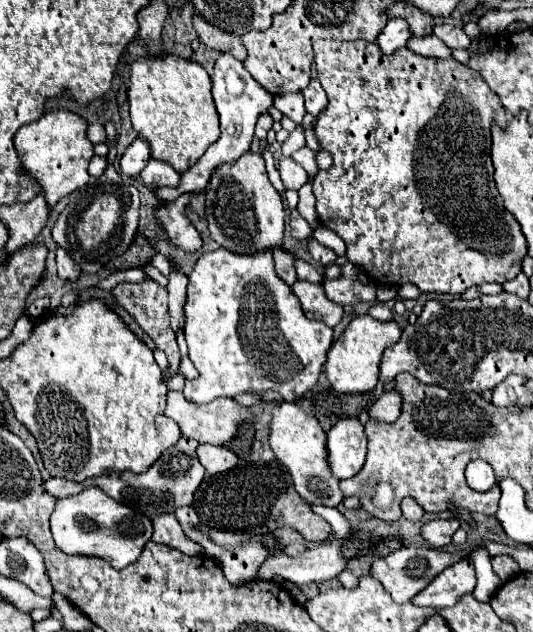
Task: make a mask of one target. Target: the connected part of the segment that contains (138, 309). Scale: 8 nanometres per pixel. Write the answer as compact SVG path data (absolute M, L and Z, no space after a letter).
M144 280L144 282L138 282L138 284L130 284L130 282L122 282L122 284L116 284L112 288L112 296L114 300L126 308L126 312L138 322L138 326L156 342L156 346L168 356L168 362L170 362L170 368L166 372L162 372L162 378L164 382L178 374L178 364L180 364L180 350L178 350L178 344L176 344L176 334L174 330L170 328L170 312L168 312L168 292L166 288L162 288L160 284L156 284L154 280Z

